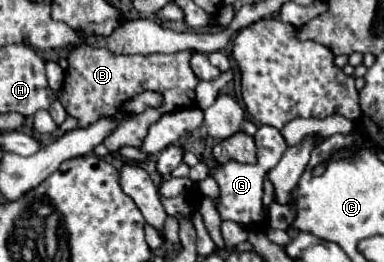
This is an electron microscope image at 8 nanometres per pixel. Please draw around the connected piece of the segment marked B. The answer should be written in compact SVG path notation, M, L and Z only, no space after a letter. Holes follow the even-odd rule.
M83 42L74 46L67 57L67 70L61 86L61 104L65 106L67 114L77 120L79 128L87 128L95 124L99 118L113 118L117 122L115 130L103 140L109 152L117 152L121 146L141 146L147 130L151 124L155 124L163 114L175 112L181 108L195 108L195 86L199 78L193 74L189 60L189 50L175 52L175 54L115 54L109 48L91 46ZM153 90L163 96L161 106L157 108L145 108L139 114L127 114L123 110L123 104L137 94Z

